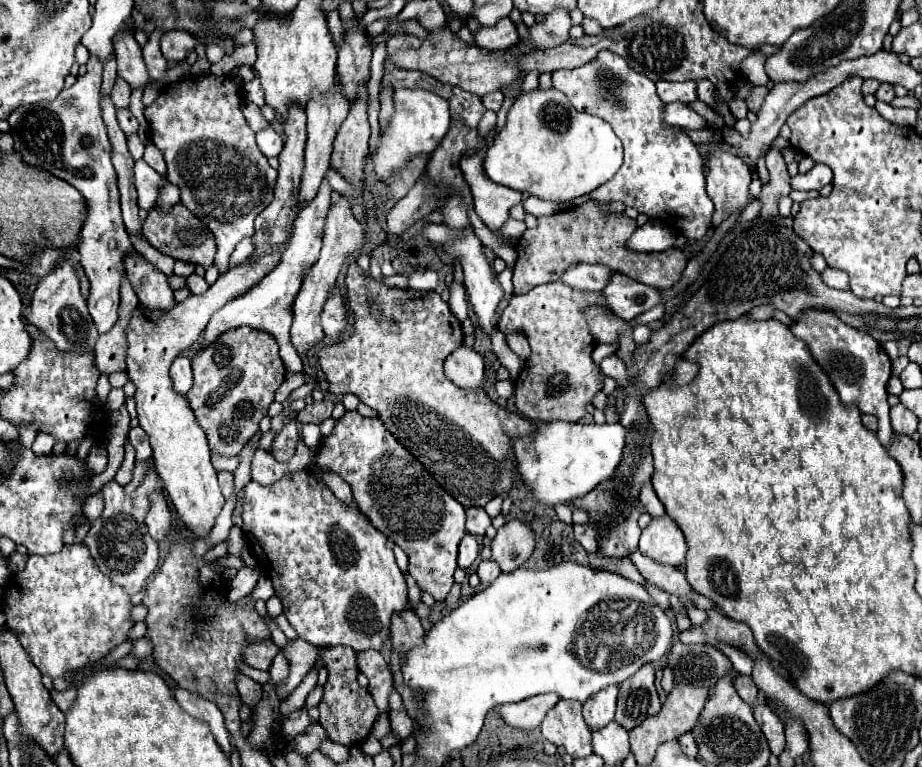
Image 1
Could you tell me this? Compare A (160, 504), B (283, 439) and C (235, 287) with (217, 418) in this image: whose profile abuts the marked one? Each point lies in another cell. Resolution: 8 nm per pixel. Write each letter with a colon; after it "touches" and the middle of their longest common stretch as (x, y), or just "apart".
A: apart
B: apart
C: touches (198, 423)

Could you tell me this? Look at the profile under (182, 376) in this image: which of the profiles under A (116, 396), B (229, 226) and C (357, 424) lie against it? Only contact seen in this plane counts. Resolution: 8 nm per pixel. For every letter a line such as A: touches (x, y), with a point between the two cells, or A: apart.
A: apart
B: apart
C: apart

